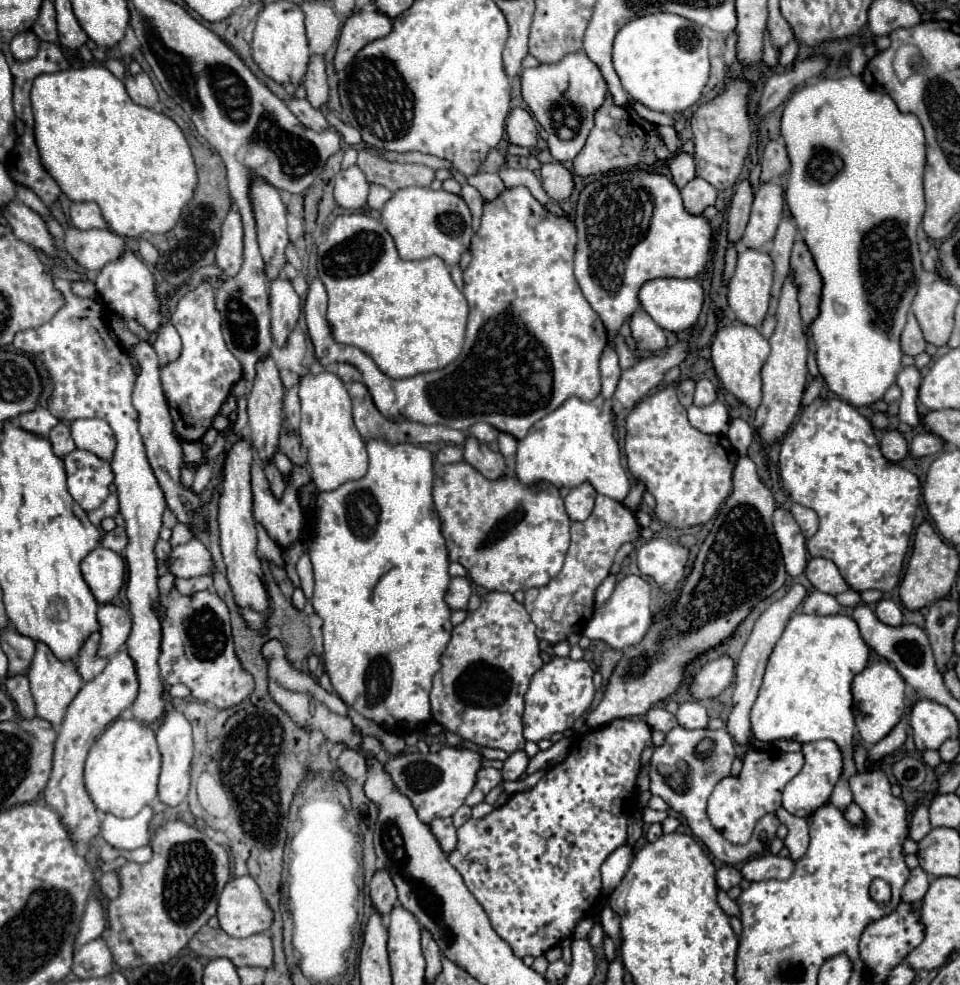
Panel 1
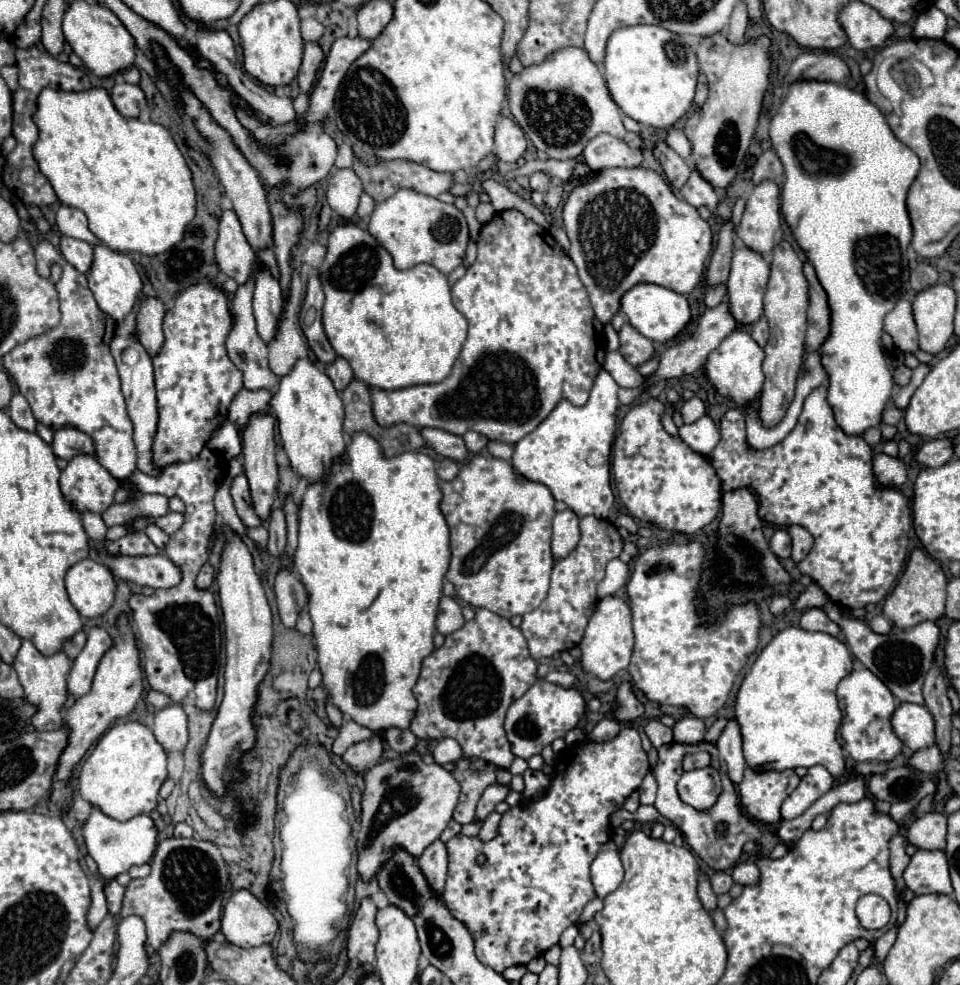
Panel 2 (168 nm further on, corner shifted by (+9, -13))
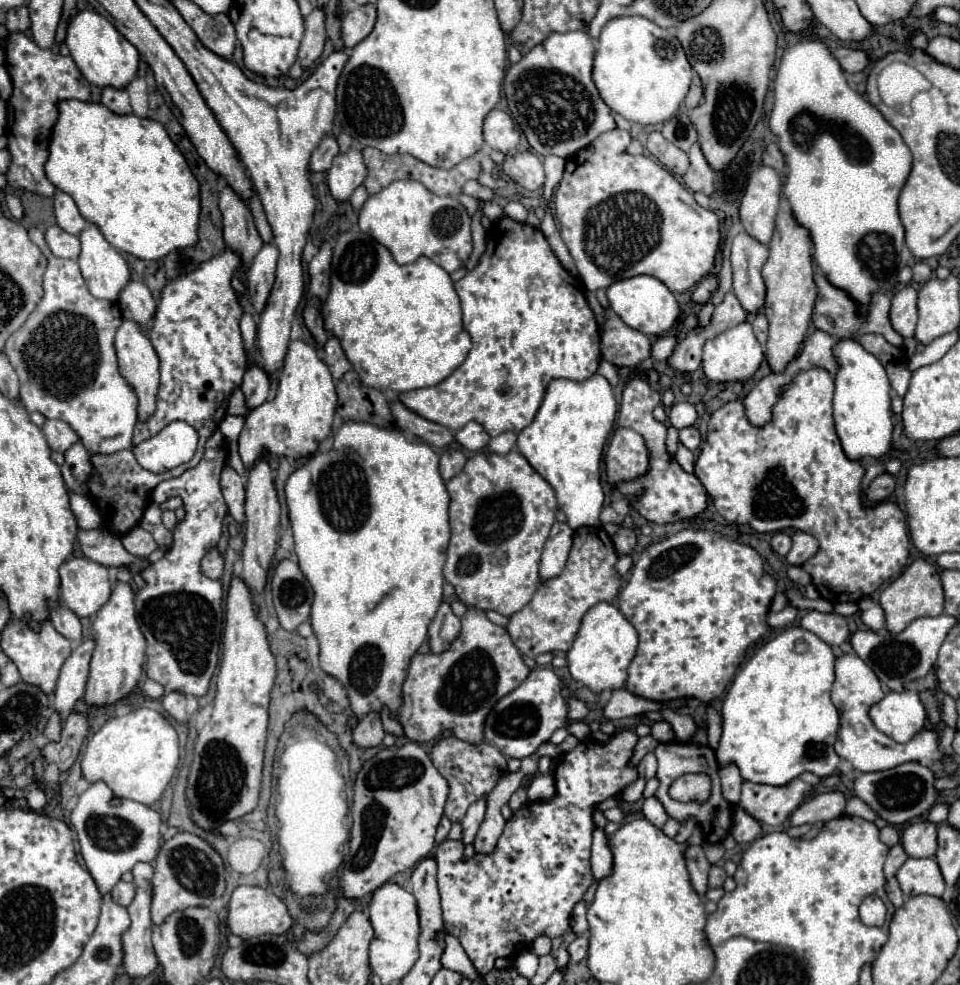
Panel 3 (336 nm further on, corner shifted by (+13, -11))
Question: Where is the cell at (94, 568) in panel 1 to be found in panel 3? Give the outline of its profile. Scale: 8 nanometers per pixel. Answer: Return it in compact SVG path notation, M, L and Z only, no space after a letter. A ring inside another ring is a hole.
M69 558L59 568L61 604L79 618L95 614L111 596L107 568L89 558Z

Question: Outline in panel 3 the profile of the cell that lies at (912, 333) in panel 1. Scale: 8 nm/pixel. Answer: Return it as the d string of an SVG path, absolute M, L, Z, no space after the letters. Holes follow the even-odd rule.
M907 286L893 296L889 318L893 328L903 338L909 338L915 334L915 326L917 326L917 290L915 288Z

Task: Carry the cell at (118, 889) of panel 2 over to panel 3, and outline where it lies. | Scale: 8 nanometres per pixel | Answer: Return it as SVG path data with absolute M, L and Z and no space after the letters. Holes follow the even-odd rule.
M117 882L115 888L111 890L111 896L113 896L113 900L115 900L117 904L129 906L131 900L133 900L133 896L135 896L135 886L129 884L129 882Z

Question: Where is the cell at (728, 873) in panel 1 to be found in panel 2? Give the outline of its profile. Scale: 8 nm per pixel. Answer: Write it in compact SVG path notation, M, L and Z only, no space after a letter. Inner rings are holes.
M715 872L711 876L711 886L713 886L715 894L727 894L731 884L733 884L733 878L727 872Z

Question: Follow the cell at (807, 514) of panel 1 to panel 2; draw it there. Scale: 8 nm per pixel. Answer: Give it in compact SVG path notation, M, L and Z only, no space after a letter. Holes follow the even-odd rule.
M795 524L787 526L787 532L793 538L793 554L791 554L791 558L795 562L799 562L809 554L809 550L813 546L813 536L803 526L795 526Z

